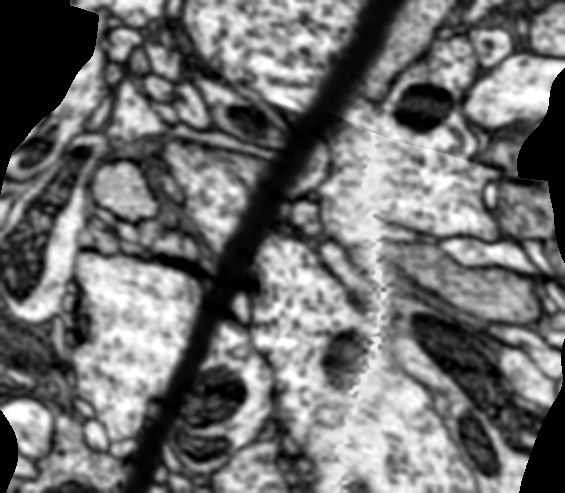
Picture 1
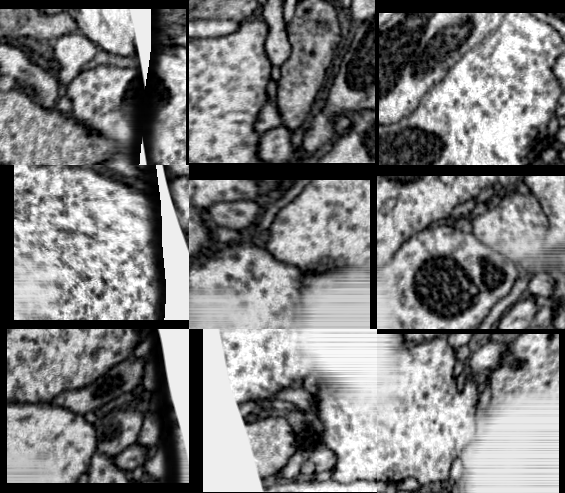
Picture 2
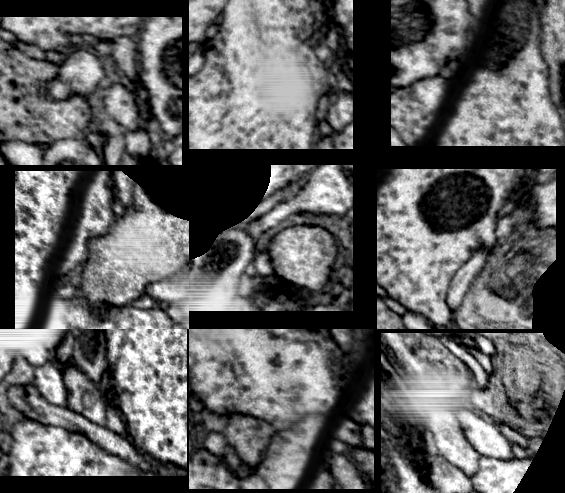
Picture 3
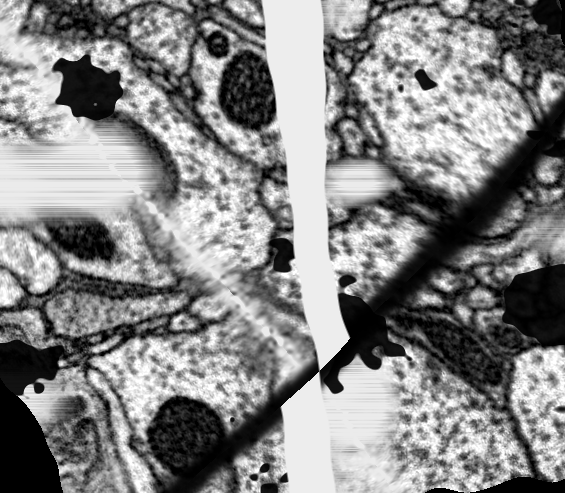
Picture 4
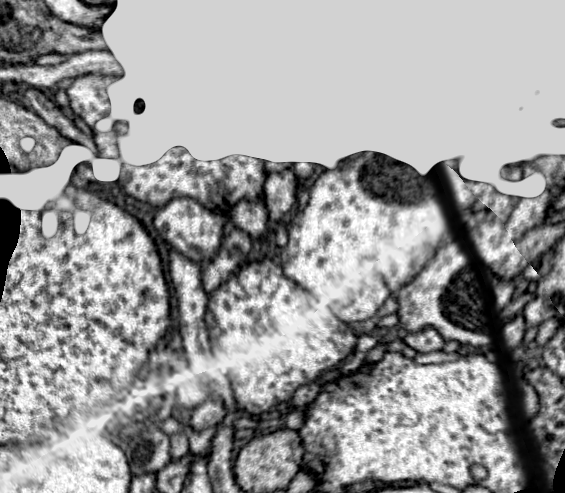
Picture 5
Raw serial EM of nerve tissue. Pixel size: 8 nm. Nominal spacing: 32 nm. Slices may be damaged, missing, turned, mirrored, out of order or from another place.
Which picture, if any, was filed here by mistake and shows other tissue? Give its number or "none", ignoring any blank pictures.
none

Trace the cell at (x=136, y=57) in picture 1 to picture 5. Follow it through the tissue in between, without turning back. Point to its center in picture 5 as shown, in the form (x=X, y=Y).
(x=171, y=482)

